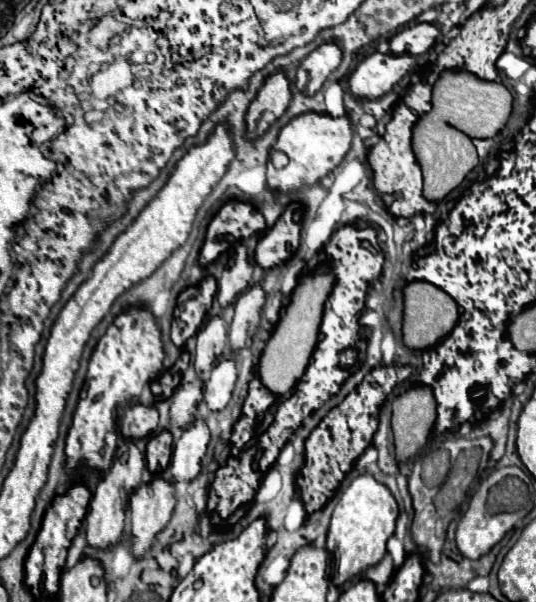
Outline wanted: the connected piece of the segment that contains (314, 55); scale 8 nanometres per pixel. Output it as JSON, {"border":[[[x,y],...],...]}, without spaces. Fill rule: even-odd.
{"border":[[[327,40],[319,48],[315,48],[299,66],[295,86],[307,94],[315,94],[327,76],[341,64],[343,50],[337,40]]]}

